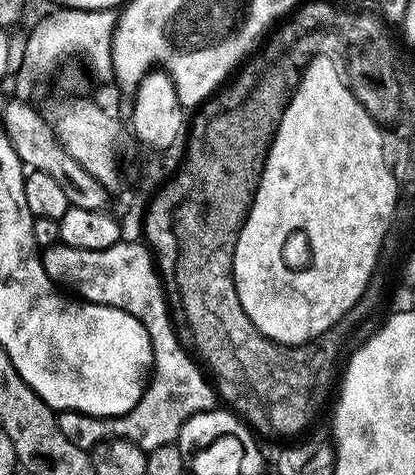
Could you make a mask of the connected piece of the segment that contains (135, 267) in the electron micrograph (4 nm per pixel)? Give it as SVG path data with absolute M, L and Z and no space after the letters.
M121 239L117 245L105 249L79 249L57 243L42 253L44 270L51 281L61 286L69 285L73 289L71 292L85 302L109 305L134 315L134 319L138 319L146 327L152 344L150 380L144 386L142 399L138 399L138 403L126 416L85 417L67 411L59 414L58 427L62 427L66 439L78 443L78 447L83 449L91 450L101 441L109 439L132 441L145 451L171 445L180 434L180 428L182 423L186 423L186 419L190 419L195 413L217 408L218 405L218 394L213 382L194 360L193 354L180 345L177 326L172 326L172 317L168 314L165 286L162 284L157 262L148 245L139 243Z

